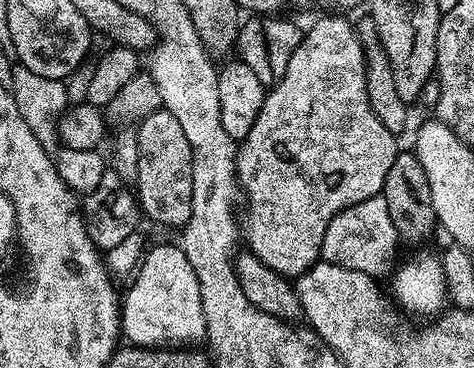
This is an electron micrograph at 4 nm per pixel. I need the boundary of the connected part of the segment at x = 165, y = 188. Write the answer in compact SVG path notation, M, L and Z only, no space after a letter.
M160 109L139 123L141 163L135 189L141 193L139 210L161 226L183 228L191 220L191 144L171 112Z

